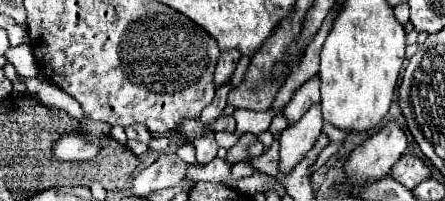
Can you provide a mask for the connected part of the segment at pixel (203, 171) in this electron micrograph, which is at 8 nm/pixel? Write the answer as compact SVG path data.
M213 158L213 162L209 162L207 166L191 166L187 170L187 178L193 180L193 182L199 182L199 180L207 180L207 182L227 182L231 180L231 166L221 160L221 158Z

